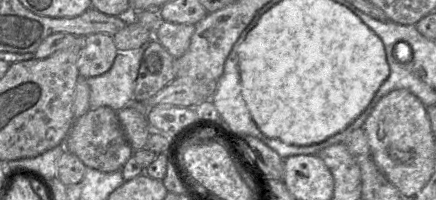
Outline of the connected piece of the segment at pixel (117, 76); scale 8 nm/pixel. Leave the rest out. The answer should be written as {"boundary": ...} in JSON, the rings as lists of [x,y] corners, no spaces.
{"boundary":[[[145,45],[127,51],[119,51],[114,63],[106,73],[87,78],[90,87],[90,109],[107,106],[118,112],[129,106],[147,117],[148,103],[133,99],[140,61]]]}

